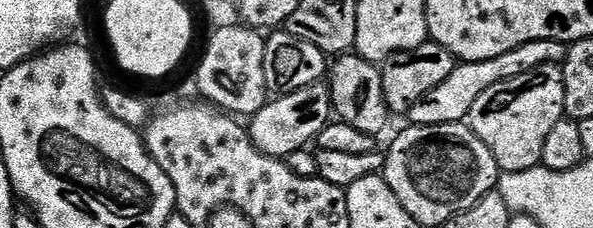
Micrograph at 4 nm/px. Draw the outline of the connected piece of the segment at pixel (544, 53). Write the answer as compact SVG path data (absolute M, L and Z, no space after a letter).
M530 41L526 45L518 45L518 49L510 49L510 53L502 53L502 57L490 57L490 61L457 62L454 73L442 81L426 97L422 97L413 105L406 116L407 122L414 127L426 125L446 125L447 123L465 122L474 109L474 101L486 93L486 89L494 89L502 81L510 81L510 77L522 77L522 73L530 73L530 69L538 69L547 63L563 64L568 55L568 47L558 41Z

